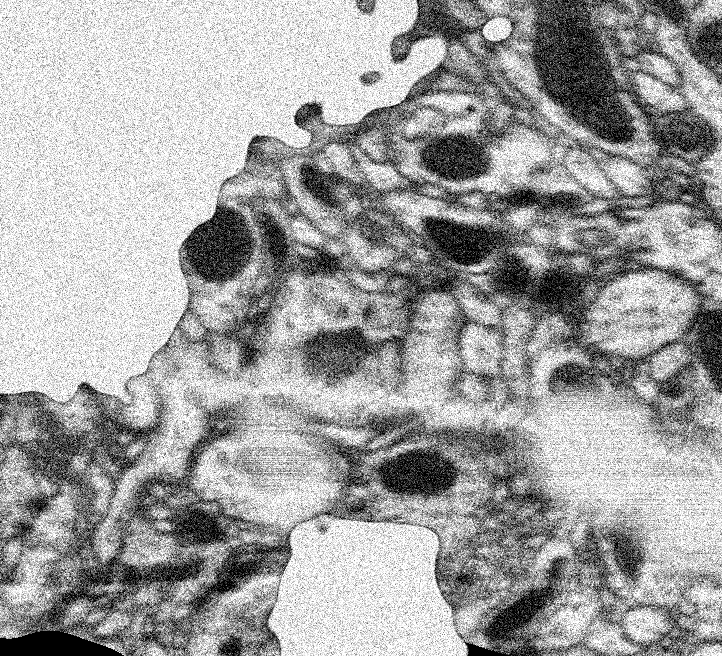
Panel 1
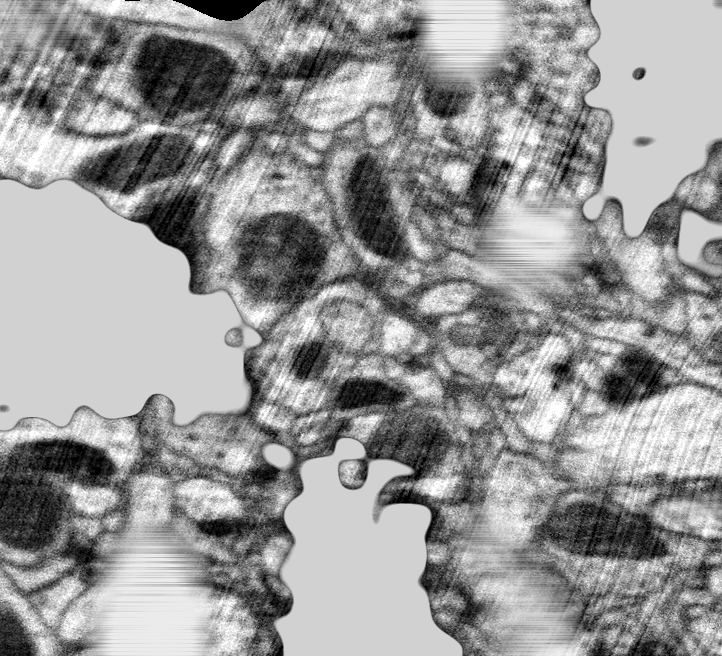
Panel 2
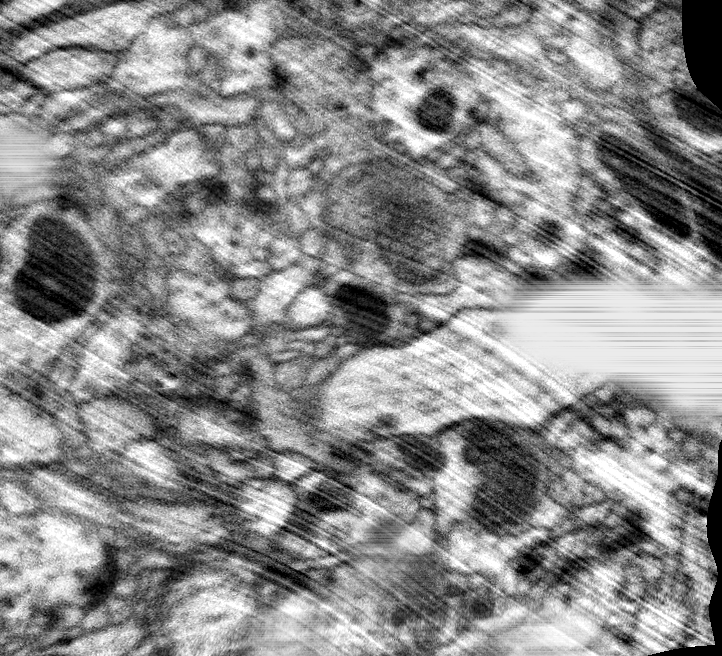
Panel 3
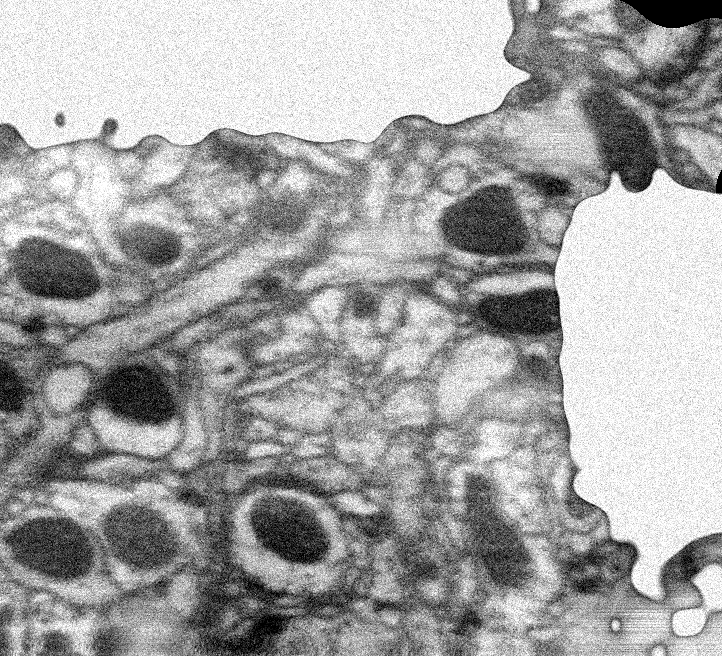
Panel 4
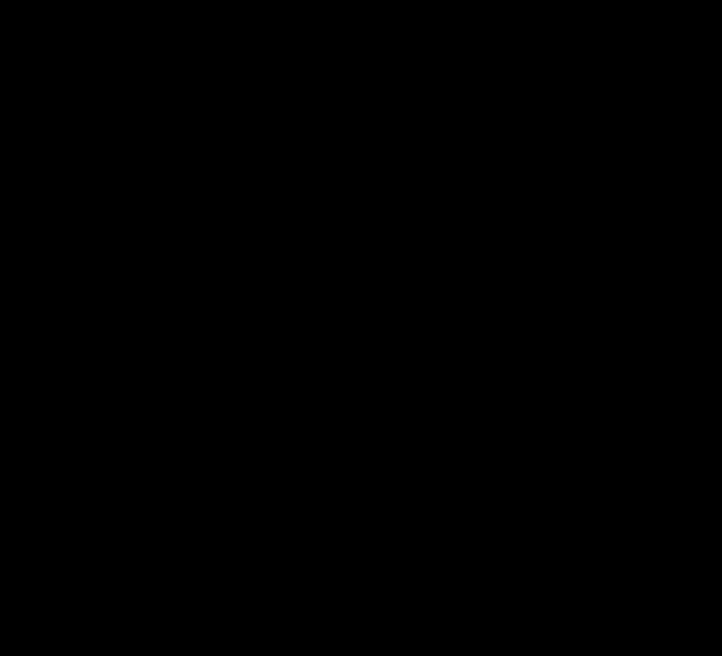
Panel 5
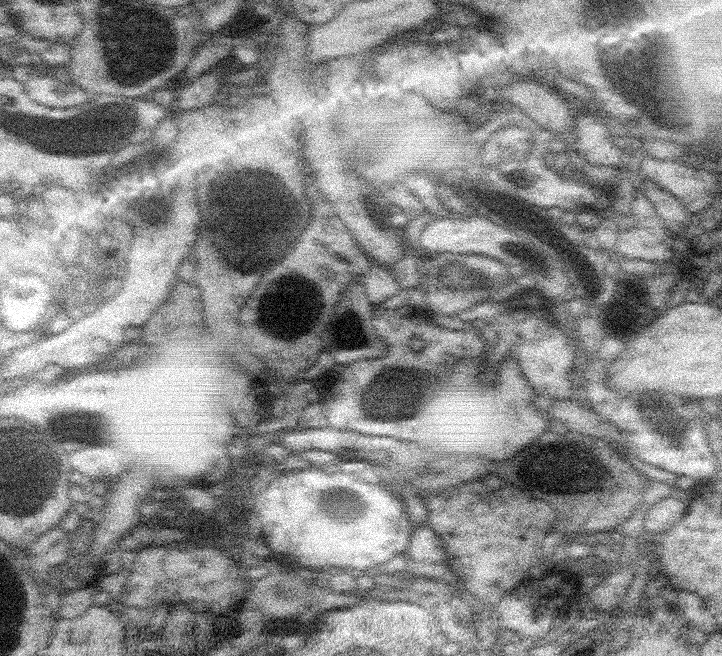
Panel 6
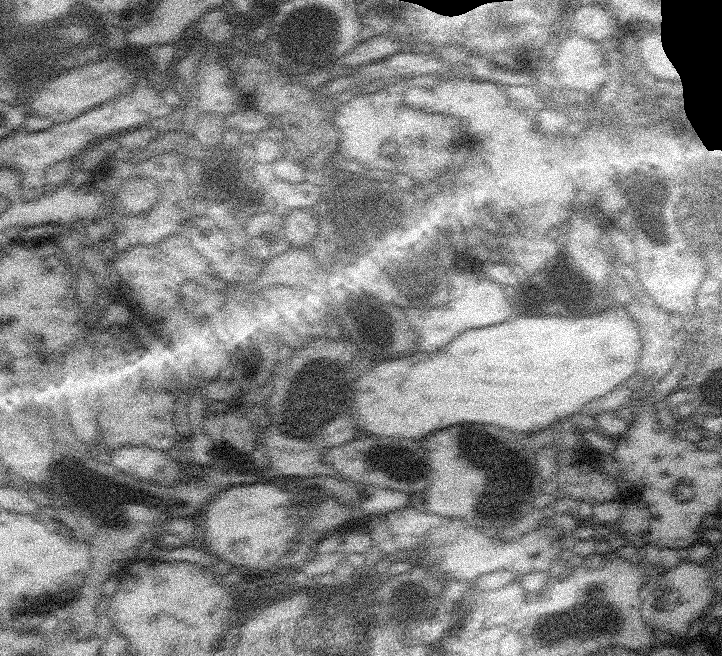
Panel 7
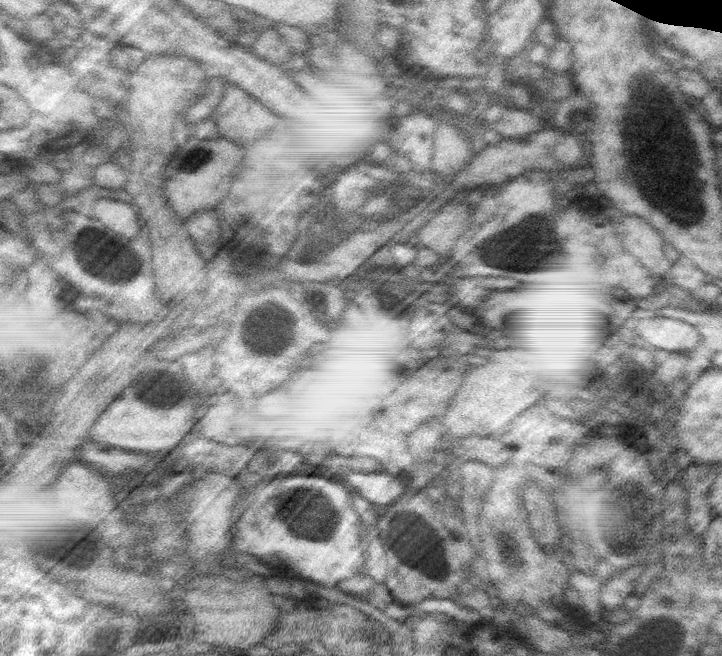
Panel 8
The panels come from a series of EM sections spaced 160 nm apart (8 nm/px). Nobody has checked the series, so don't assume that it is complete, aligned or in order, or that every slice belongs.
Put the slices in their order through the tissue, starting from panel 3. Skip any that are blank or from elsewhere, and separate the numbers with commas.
3, 7, 2, 6, 1, 8, 4

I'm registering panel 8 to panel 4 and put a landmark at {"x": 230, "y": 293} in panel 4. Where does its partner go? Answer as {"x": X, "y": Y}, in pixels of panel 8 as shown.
{"x": 273, "y": 294}

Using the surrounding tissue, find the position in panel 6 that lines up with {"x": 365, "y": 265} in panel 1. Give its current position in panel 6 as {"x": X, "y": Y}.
{"x": 446, "y": 306}

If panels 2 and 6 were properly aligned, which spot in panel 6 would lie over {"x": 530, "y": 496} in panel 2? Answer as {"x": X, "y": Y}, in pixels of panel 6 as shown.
{"x": 517, "y": 435}

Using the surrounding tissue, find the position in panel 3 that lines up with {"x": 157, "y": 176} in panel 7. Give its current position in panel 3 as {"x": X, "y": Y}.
{"x": 181, "y": 157}

